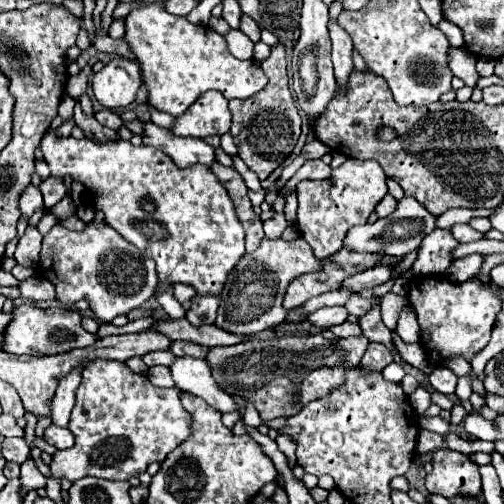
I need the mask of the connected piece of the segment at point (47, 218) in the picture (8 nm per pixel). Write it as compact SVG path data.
M49 209L49 211L45 211L45 215L41 217L41 221L39 221L39 225L37 225L37 229L43 233L43 235L47 235L49 233L49 229L53 227L53 225L57 225L59 223L59 219L53 215L53 211Z

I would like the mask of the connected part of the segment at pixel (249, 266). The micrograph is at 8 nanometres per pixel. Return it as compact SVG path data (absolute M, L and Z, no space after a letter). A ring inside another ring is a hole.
M263 237L259 249L245 253L235 269L227 275L225 287L221 291L223 295L219 297L221 305L215 323L219 323L221 329L239 335L255 335L283 323L289 313L283 307L283 297L289 283L293 281L293 277L319 269L319 265L321 261L311 253L311 247L307 245L307 241L303 241L303 237L297 237L295 241L283 241L281 237Z

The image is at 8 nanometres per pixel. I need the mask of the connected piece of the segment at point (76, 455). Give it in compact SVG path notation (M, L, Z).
M95 359L85 365L83 379L77 389L75 407L71 411L69 431L75 435L75 445L65 451L55 451L53 461L49 465L51 477L61 481L67 479L75 483L83 477L97 477L97 479L109 479L109 481L121 481L139 477L147 471L147 465L153 461L163 461L177 445L181 445L191 429L191 417L187 417L187 411L181 407L179 391L177 389L161 389L155 387L147 375L133 373L125 363L121 361L107 361L107 359Z

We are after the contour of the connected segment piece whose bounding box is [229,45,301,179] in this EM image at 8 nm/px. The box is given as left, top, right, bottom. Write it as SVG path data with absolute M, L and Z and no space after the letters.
M283 45L271 49L271 57L261 63L269 83L263 93L257 93L251 99L231 99L229 109L233 113L231 135L239 149L239 157L247 163L251 171L259 175L259 179L267 179L293 151L299 135L301 135L301 117L293 103L289 91L287 61Z

